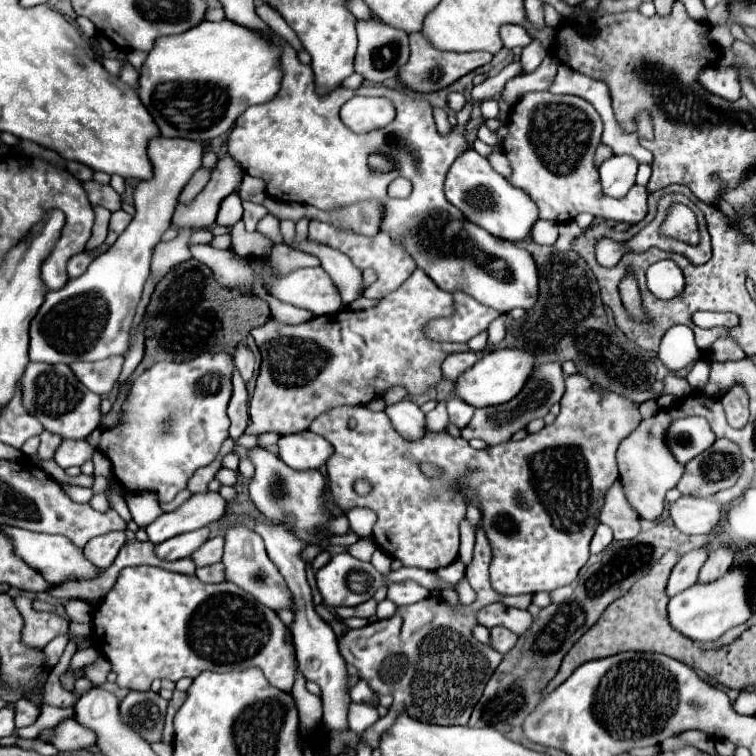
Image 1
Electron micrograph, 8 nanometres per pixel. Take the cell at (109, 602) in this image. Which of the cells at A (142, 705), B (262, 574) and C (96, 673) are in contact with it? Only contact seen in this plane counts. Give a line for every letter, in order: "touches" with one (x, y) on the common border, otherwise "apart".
A: touches (139, 690)
B: touches (252, 595)
C: touches (108, 661)

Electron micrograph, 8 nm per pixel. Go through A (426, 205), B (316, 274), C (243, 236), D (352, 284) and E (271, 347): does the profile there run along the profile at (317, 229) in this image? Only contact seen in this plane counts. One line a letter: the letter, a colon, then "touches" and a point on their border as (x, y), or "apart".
A: touches (399, 246)
B: apart
C: apart
D: touches (337, 250)
E: touches (399, 286)

